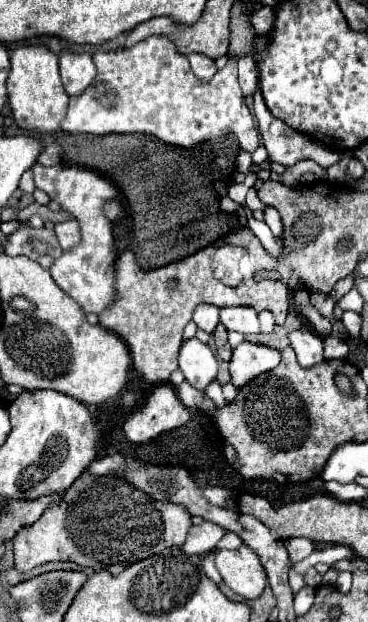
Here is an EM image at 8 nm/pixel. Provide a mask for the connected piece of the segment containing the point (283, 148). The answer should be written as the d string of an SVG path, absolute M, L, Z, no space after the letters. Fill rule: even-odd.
M256 86L256 92L254 92L254 112L256 112L256 118L258 118L258 130L260 130L260 136L262 136L262 140L264 140L266 150L268 150L268 160L270 160L270 162L278 162L278 164L282 164L282 166L292 166L292 164L296 164L298 160L304 160L304 158L306 158L306 160L318 162L322 168L328 168L328 166L340 162L340 156L342 156L342 154L332 152L332 150L328 150L326 146L320 146L320 142L316 142L316 138L308 138L306 134L300 134L300 132L292 130L288 124L284 124L284 122L280 122L278 118L274 118L274 116L268 112L268 108L266 108L266 102L264 102L264 98L262 98L260 86Z

